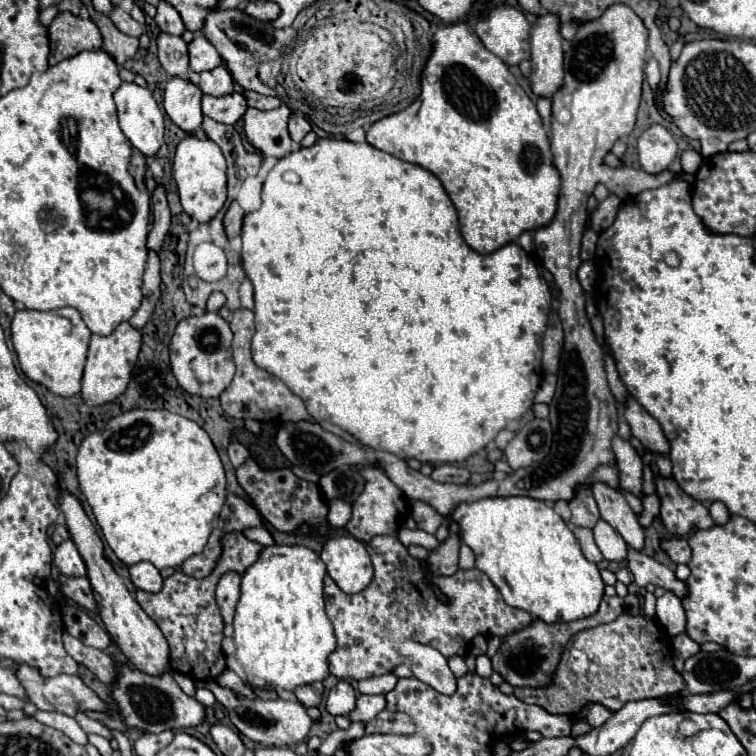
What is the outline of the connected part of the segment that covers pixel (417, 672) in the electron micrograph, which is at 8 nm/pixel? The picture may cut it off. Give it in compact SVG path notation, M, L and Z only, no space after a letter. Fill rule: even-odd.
M399 639L395 643L395 647L405 657L405 661L409 663L409 667L417 679L431 685L433 689L437 689L443 695L455 693L457 679L453 675L453 671L449 669L447 659L437 649L423 645L423 643L409 641L409 639Z

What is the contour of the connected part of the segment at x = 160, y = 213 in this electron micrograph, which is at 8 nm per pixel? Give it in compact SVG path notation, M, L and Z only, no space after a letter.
M159 185L151 197L151 205L153 205L153 227L147 239L147 249L149 251L159 251L161 243L169 231L169 205L167 205L167 197L165 197L165 189L163 185Z

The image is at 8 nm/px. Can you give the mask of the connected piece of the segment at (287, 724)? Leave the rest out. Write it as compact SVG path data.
M195 681L195 687L205 687L209 689L215 699L229 711L231 723L239 729L239 733L243 733L245 737L263 743L263 745L275 745L275 747L295 747L297 743L305 741L305 737L309 735L309 729L313 725L311 717L307 715L305 707L301 703L291 703L291 701L283 701L283 699L273 699L273 701L251 701L251 699L237 699L237 693L231 689L223 689L219 687L215 681Z

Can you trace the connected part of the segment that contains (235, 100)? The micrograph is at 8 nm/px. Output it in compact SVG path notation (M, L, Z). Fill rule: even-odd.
M229 93L229 95L223 95L223 97L203 95L201 107L203 107L203 115L207 115L207 117L219 121L219 123L233 125L245 115L247 101L241 93Z

